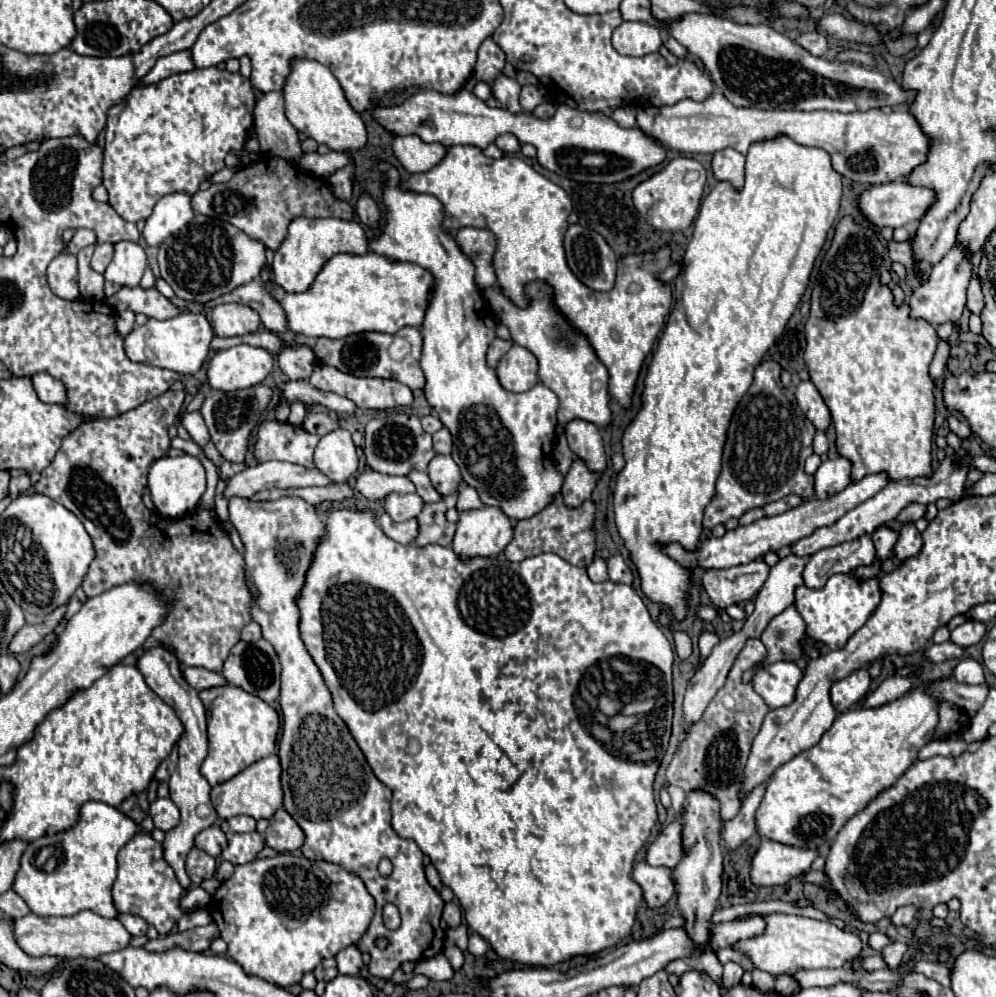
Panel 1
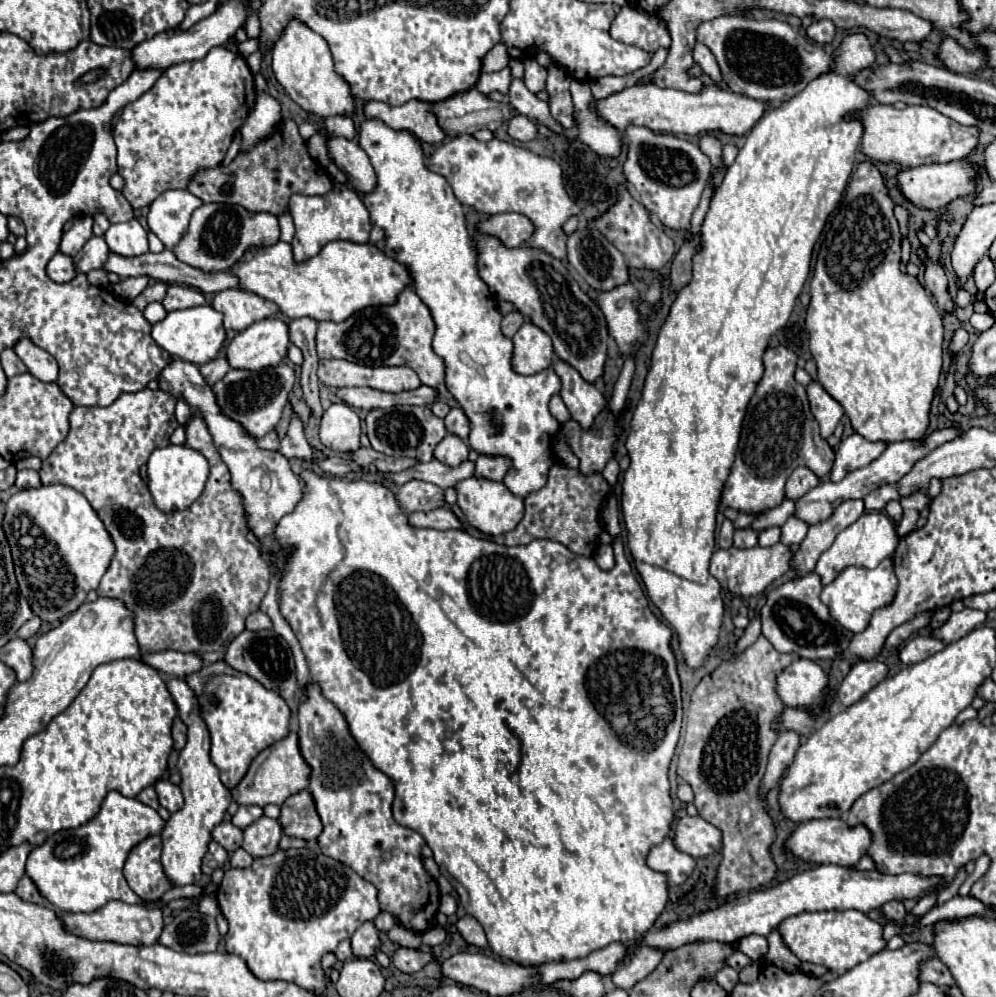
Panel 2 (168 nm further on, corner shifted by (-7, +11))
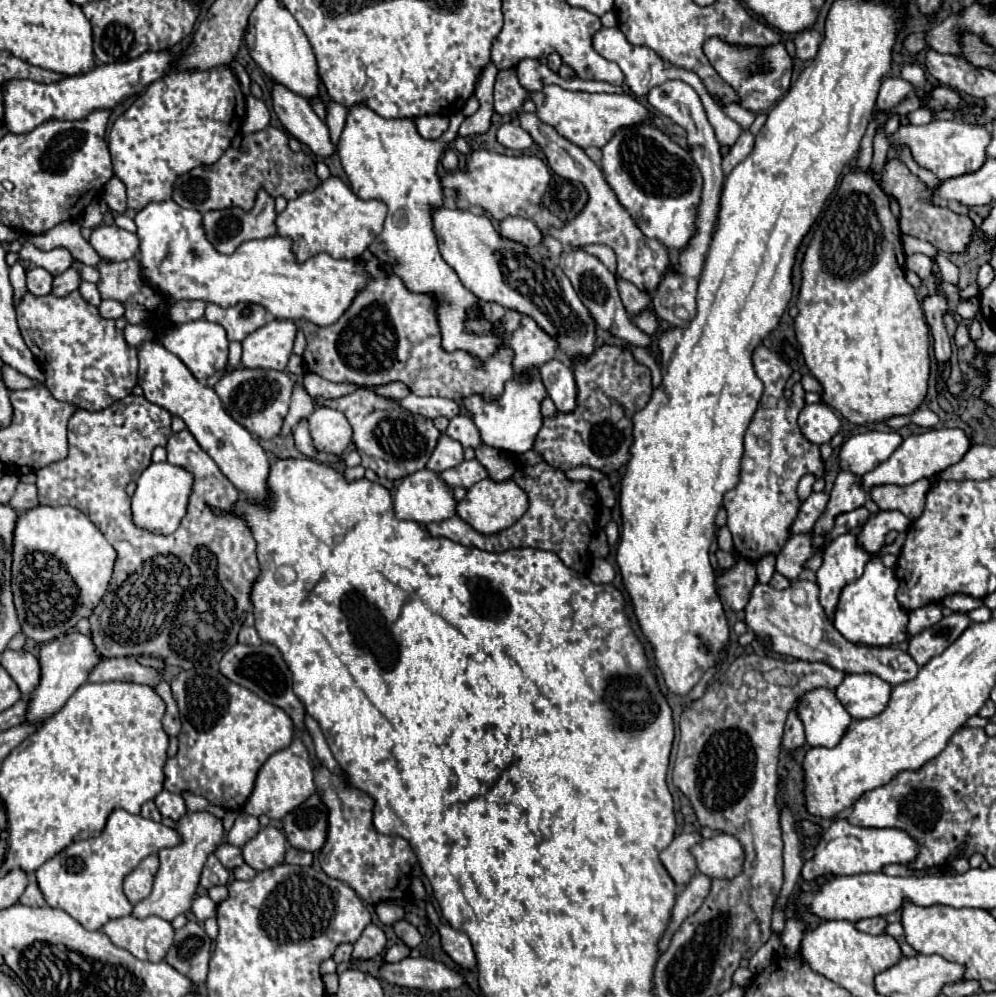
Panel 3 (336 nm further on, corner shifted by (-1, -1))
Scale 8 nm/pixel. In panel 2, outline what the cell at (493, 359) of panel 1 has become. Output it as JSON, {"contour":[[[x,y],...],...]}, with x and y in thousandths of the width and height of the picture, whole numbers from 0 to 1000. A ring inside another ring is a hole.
{"contour":[[[513,312],[511,316],[505,318],[505,324],[503,324],[503,332],[505,336],[509,338],[515,338],[519,334],[519,330],[527,324],[527,318],[521,314],[521,312]]]}

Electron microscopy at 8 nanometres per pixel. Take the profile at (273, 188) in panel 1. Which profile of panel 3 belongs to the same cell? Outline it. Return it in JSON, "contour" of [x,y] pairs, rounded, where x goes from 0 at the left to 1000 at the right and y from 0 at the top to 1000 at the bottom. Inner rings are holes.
{"contour":[[[272,125],[264,131],[246,135],[242,145],[238,149],[230,147],[216,165],[198,168],[182,176],[174,188],[174,202],[200,214],[230,208],[242,208],[244,212],[252,212],[260,190],[266,190],[272,198],[286,200],[298,200],[298,196],[314,192],[314,188],[320,186],[314,159],[304,151],[294,153],[288,141],[290,135],[284,129]]]}

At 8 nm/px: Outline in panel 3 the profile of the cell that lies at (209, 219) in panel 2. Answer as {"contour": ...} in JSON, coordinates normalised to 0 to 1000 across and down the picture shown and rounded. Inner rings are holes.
{"contour":[[[260,192],[258,202],[256,202],[256,208],[252,212],[244,212],[240,208],[222,210],[222,212],[210,212],[210,214],[204,216],[204,232],[206,232],[206,238],[224,256],[232,256],[246,242],[274,238],[274,236],[278,236],[278,226],[276,226],[278,214],[276,214],[274,208],[276,208],[274,198],[270,198],[266,192]]]}

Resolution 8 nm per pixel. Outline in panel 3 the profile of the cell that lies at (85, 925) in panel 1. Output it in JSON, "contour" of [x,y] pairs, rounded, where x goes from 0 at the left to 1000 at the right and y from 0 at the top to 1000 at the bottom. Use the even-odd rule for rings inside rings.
{"contour":[[[134,918],[111,922],[101,936],[109,938],[115,950],[121,950],[144,964],[164,964],[168,952],[174,948],[174,930],[160,920],[138,922]]]}

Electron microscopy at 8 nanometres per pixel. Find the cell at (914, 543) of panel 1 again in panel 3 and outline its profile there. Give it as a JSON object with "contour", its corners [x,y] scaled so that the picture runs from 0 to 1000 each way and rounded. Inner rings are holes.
{"contour":[[[933,480],[903,488],[903,486],[885,486],[872,492],[872,498],[883,507],[885,513],[905,513],[913,523],[923,521],[929,511],[929,496],[933,492]]]}

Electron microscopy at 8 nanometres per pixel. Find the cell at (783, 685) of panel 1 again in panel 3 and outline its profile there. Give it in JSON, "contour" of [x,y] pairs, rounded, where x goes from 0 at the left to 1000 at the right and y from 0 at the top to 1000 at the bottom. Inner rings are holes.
{"contour":[[[816,691],[798,705],[800,717],[808,727],[808,739],[814,749],[838,749],[852,725],[856,723],[848,709],[840,703],[836,691]]]}

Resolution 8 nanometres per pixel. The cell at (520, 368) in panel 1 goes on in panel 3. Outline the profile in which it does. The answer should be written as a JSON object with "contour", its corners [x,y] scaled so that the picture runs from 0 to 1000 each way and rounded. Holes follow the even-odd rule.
{"contour":[[[533,318],[523,320],[523,328],[509,340],[515,352],[515,370],[519,374],[529,374],[541,370],[557,358],[559,344],[549,334],[545,334]]]}

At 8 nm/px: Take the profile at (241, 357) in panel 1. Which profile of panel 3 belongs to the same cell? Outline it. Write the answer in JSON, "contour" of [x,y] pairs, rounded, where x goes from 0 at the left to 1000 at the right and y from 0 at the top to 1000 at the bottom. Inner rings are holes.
{"contour":[[[270,322],[262,330],[244,340],[242,366],[248,370],[276,370],[288,368],[298,328],[294,322]]]}

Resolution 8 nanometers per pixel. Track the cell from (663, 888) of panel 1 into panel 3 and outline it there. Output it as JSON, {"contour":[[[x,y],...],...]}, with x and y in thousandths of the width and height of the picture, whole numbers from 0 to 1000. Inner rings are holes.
{"contour":[[[688,827],[686,838],[678,840],[676,846],[662,858],[664,868],[680,888],[690,888],[700,876],[700,866],[692,856],[692,850],[700,844],[704,844],[704,838],[694,827]]]}

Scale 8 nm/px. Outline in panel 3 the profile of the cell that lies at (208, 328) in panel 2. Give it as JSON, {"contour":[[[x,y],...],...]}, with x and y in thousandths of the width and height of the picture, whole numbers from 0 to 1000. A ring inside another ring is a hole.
{"contour":[[[198,320],[198,322],[190,322],[182,326],[170,326],[156,338],[156,342],[162,344],[174,356],[178,356],[190,368],[196,380],[202,384],[208,382],[212,376],[216,376],[218,372],[222,372],[228,364],[230,342],[226,338],[226,330],[218,324],[210,324],[208,320]]]}

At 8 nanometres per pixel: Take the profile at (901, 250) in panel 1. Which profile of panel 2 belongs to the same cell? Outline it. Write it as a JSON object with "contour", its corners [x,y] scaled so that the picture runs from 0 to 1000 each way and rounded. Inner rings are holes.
{"contour":[[[923,250],[923,256],[927,258],[927,264],[929,264],[929,276],[927,276],[929,288],[937,296],[941,310],[949,314],[959,314],[959,302],[953,296],[953,284],[951,284],[949,270],[943,264],[933,264],[929,250]]]}

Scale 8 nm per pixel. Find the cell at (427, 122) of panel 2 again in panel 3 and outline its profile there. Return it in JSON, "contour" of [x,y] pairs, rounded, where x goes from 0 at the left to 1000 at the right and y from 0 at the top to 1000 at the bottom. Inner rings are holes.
{"contour":[[[425,115],[425,117],[419,117],[415,121],[417,121],[421,135],[425,139],[433,139],[433,141],[441,139],[447,133],[447,129],[451,127],[451,119],[445,115]]]}

